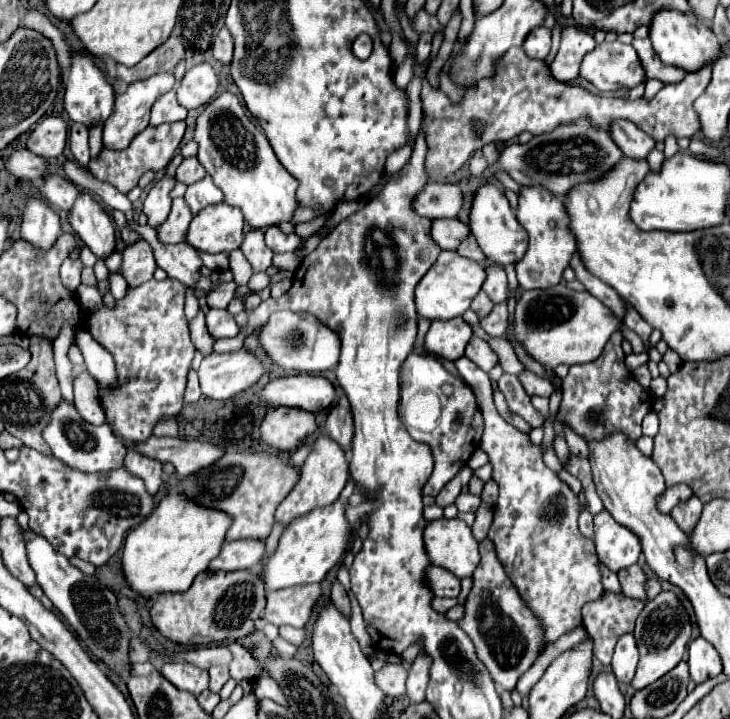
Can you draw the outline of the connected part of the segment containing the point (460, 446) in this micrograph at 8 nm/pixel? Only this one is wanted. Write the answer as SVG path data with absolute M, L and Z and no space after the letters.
M411 354L401 368L399 416L411 438L431 448L435 468L423 488L423 494L437 496L441 488L467 464L469 456L481 442L483 416L477 408L473 390L463 378L455 378L453 374L449 374L437 358Z

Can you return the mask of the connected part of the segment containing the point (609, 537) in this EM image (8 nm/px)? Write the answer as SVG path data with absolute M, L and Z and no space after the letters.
M607 510L593 516L593 520L599 562L603 562L609 570L619 572L621 568L627 568L639 560L641 548L635 532L627 532L627 528L615 524L615 520L611 520L611 514Z

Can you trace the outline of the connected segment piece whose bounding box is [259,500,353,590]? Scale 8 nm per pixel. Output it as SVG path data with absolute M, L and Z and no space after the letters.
M335 502L325 508L315 508L307 516L291 520L291 524L285 526L279 544L275 552L265 558L263 572L259 578L263 580L267 590L281 590L281 588L293 588L293 586L305 586L315 584L325 578L325 574L341 562L345 548L349 546L353 532L351 524L345 518L345 504Z

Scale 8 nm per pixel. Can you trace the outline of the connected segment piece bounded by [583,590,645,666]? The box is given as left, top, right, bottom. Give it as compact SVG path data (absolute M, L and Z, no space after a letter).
M605 590L599 600L583 606L583 624L593 638L593 654L603 666L611 664L613 648L619 636L633 632L643 602L625 594Z

